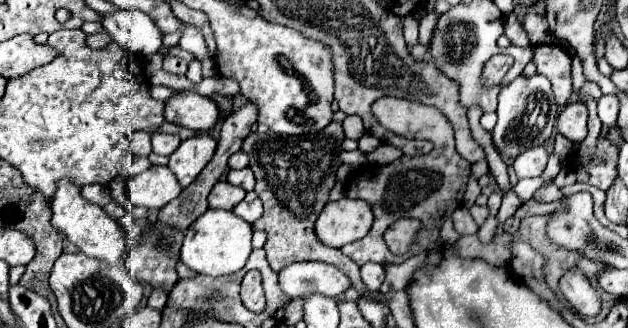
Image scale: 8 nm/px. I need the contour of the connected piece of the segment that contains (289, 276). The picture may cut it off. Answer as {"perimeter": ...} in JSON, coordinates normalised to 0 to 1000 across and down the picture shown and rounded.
{"perimeter":[[[470,799],[444,829],[444,872],[460,909],[479,909],[495,890],[537,909],[559,872],[559,854],[530,805]]]}

